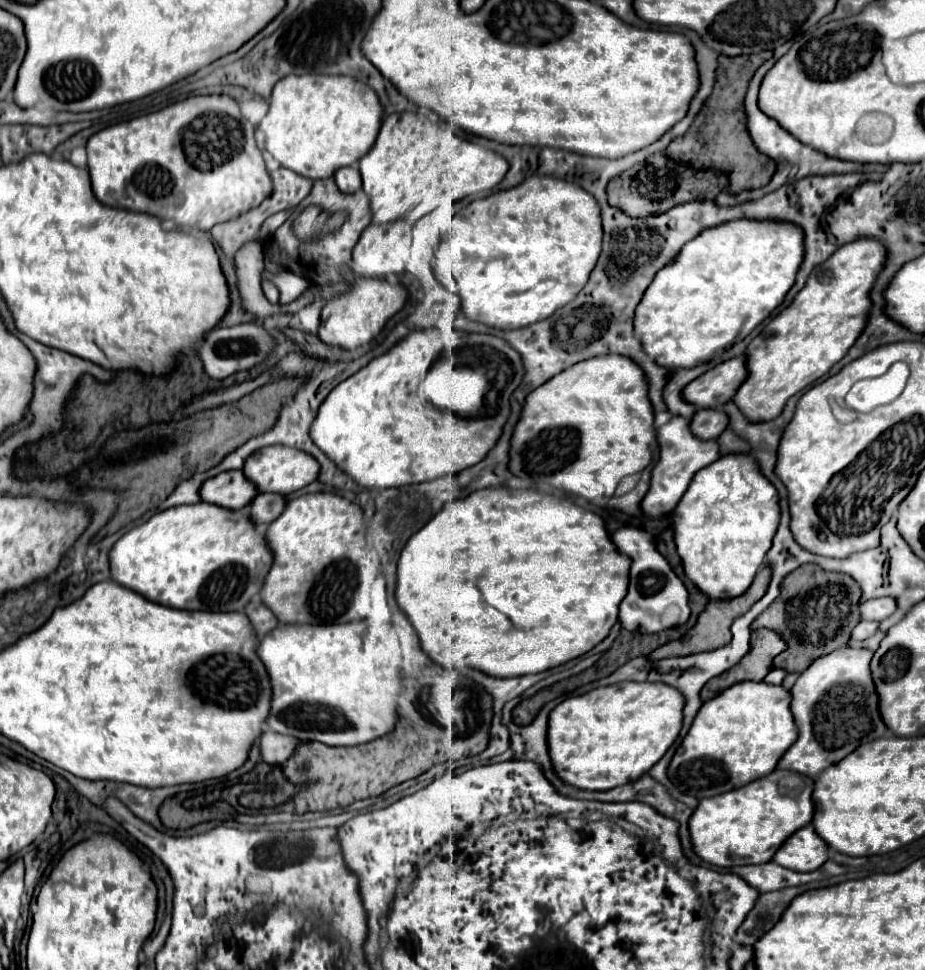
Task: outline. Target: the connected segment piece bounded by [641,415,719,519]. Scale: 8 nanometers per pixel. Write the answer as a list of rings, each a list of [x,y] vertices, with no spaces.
[[[673,415],[657,431],[657,439],[659,439],[659,447],[661,447],[661,459],[659,459],[657,467],[653,469],[649,493],[641,501],[641,509],[643,509],[643,513],[647,517],[655,517],[657,519],[661,515],[671,513],[677,507],[677,503],[681,501],[681,497],[687,491],[687,487],[689,487],[691,479],[695,477],[695,473],[719,459],[719,441],[717,439],[707,439],[705,441],[705,439],[695,437],[691,433],[689,421],[691,421],[689,417]]]

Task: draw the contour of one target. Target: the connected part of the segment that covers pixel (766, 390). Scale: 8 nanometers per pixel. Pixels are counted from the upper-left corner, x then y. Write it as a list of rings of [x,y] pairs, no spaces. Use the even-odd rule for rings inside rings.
[[[871,237],[841,245],[831,259],[827,259],[823,265],[811,271],[809,281],[793,299],[793,303],[787,309],[783,309],[775,319],[771,319],[771,323],[749,343],[745,351],[749,377],[735,395],[735,403],[739,405],[739,409],[745,413],[749,421],[757,423],[757,421],[775,419],[785,407],[785,403],[789,401],[789,397],[809,387],[813,381],[823,377],[837,361],[845,357],[847,349],[859,339],[859,333],[863,333],[867,325],[867,317],[871,309],[869,293],[879,273],[885,269],[887,257],[889,257],[887,245]]]

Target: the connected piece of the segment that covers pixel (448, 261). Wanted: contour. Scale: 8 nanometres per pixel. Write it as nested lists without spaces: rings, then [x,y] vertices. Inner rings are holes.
[[[531,175],[511,189],[471,201],[453,217],[445,243],[435,255],[435,273],[443,283],[449,273],[455,277],[461,307],[469,319],[499,329],[521,329],[547,319],[577,297],[597,265],[601,243],[603,225],[591,193],[553,175]]]

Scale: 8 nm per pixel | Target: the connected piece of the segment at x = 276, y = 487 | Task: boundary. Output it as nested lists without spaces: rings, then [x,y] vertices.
[[[273,445],[273,447],[263,447],[257,453],[253,453],[245,467],[243,467],[247,479],[255,481],[261,493],[281,493],[281,495],[289,495],[309,483],[313,483],[319,475],[319,463],[315,461],[315,457],[311,457],[309,453],[303,453],[301,449],[289,449],[283,445]]]

